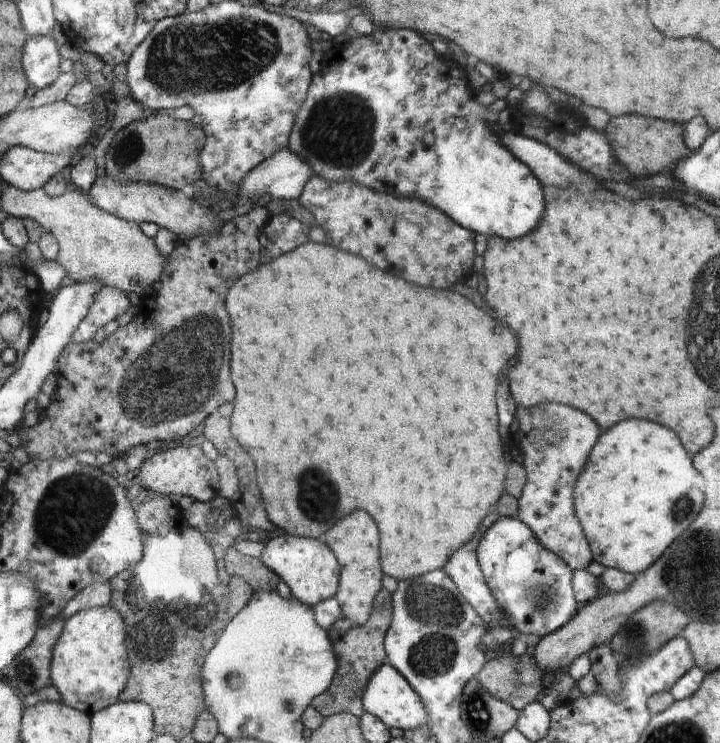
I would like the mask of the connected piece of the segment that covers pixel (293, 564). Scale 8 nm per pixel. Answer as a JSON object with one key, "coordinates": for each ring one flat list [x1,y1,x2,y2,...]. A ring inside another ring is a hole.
{"coordinates":[[280,534,270,538,263,546,259,560,272,570,292,591,294,600,306,605,317,605,318,602,336,597,340,585,341,566,334,552,322,539,294,537]]}

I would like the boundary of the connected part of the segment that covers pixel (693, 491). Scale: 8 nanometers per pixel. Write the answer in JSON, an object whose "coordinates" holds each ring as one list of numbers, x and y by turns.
{"coordinates":[[626,420,626,422,620,422,618,426,614,426,614,430,608,430,606,434,600,436,600,440,596,442,592,453,588,456,588,462,586,462,584,470,578,476,578,481,574,488,576,517,580,522,582,530,584,530,586,539,589,540,592,546,594,561,598,564,610,569,622,570,634,576,643,573,694,522,694,518,698,516,698,512,702,510,702,504,704,504,704,478,696,472,696,468,692,466,692,458,688,456,688,452,682,446,680,440,678,440,678,436,670,428,660,426,656,422,648,422,648,420]]}

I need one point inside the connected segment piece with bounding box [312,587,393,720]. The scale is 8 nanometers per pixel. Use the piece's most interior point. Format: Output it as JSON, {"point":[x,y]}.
{"point":[359,652]}

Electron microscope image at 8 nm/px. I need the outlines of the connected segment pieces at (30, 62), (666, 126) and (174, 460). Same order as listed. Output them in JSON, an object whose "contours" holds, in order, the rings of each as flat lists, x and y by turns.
{"contours":[[[51,36,29,40,23,66,31,86,37,91,52,85,61,74,59,48]],[[624,114,620,118,610,118,603,131,608,138,612,153,626,167,628,174,637,178,672,171,678,161,690,157,693,153,685,146,684,128,676,122]],[[189,443,150,456,141,464,138,473,142,481,141,487,153,495,176,494,200,503,208,503,220,495,219,475,215,462,207,458,200,447,190,446]]]}

